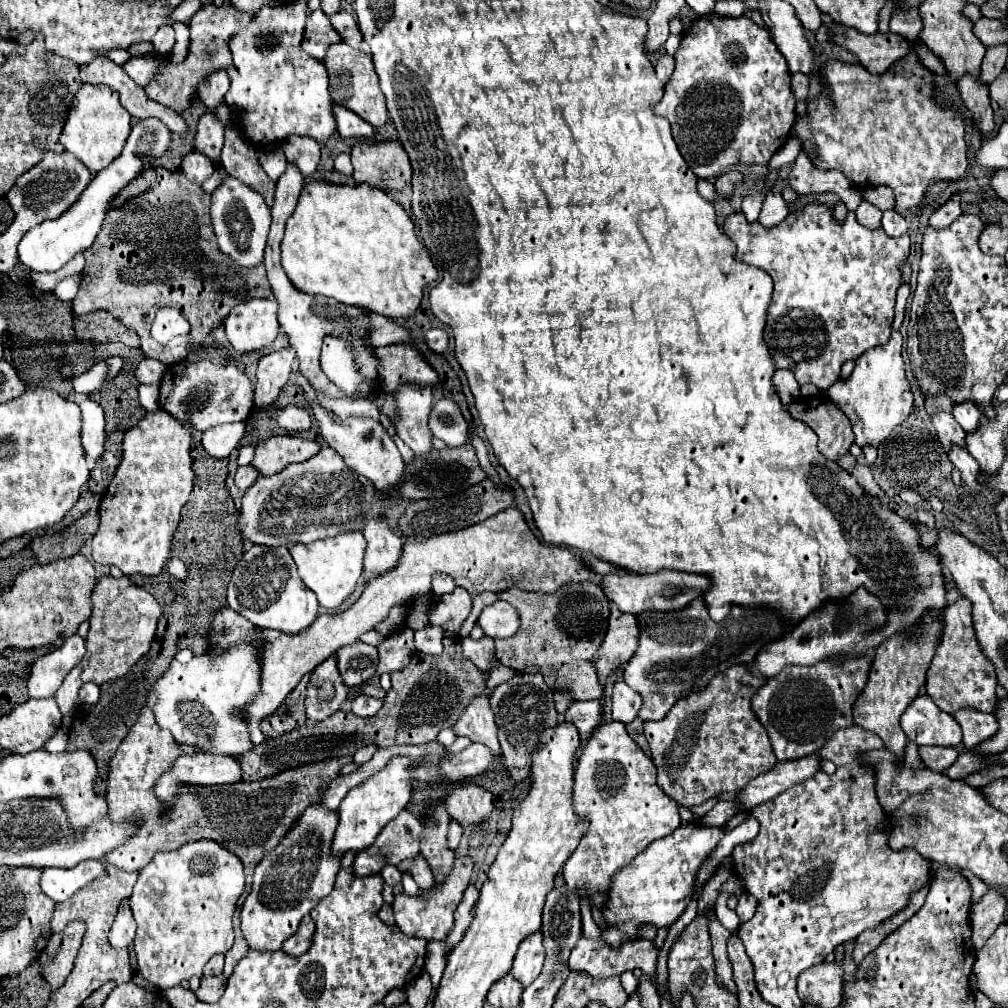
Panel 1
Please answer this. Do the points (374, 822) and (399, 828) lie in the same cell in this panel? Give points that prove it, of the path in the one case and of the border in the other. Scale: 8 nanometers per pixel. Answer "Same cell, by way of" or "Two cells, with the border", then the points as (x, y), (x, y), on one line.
Two cells, with the border (366, 849), (369, 849), (370, 845), (374, 844), (382, 829), (385, 829), (385, 826), (390, 821), (393, 821), (401, 812), (405, 811)

